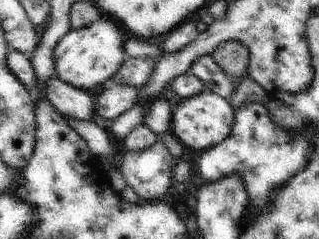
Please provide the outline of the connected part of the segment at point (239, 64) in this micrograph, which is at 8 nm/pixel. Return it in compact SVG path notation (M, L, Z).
M236 41L219 44L211 53L215 63L230 77L246 77L249 50L246 45Z

